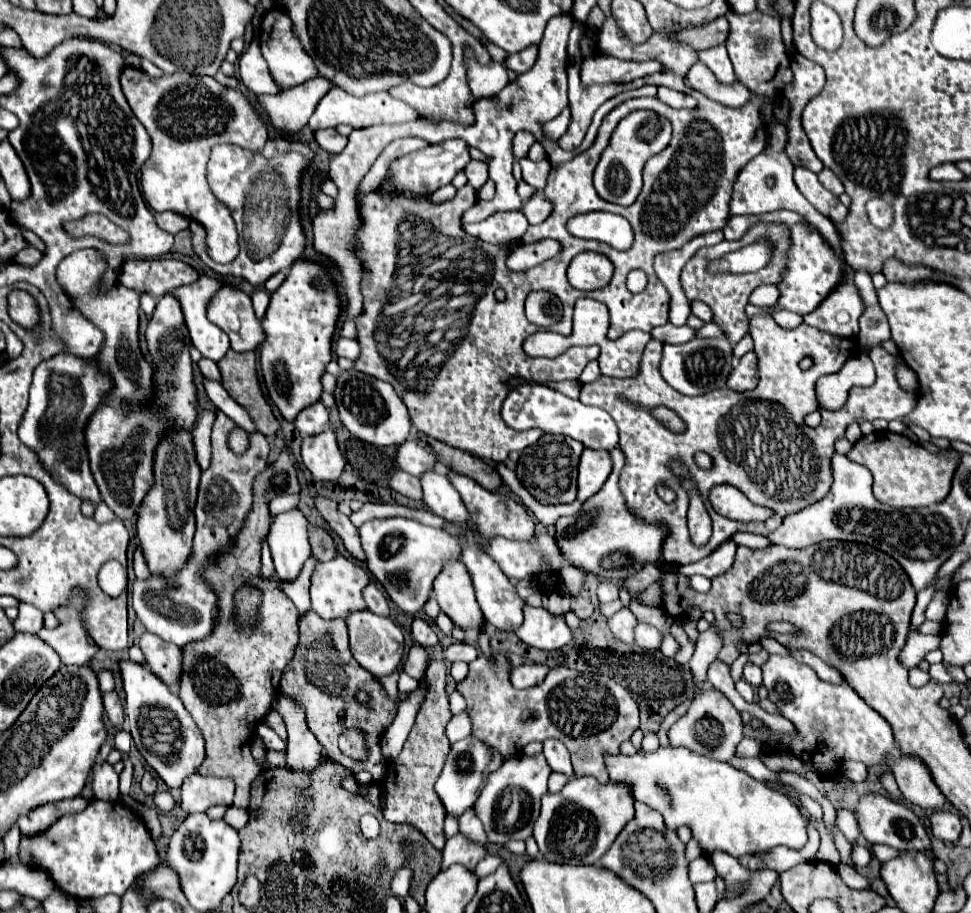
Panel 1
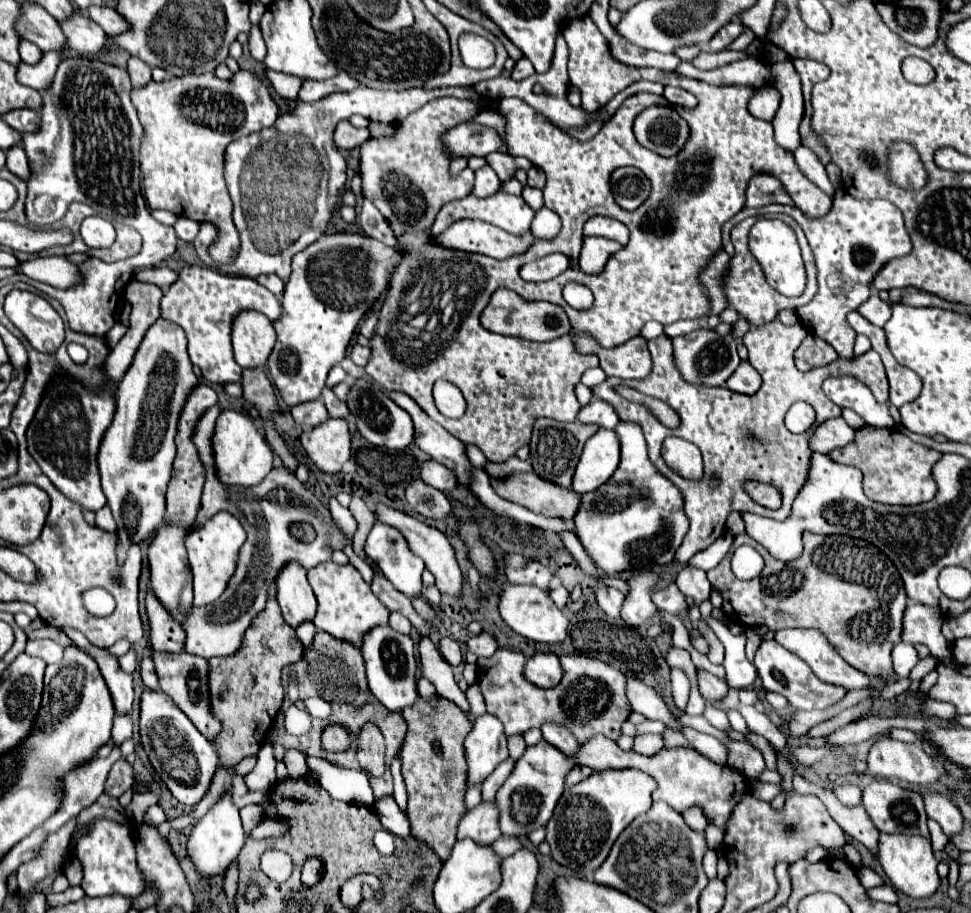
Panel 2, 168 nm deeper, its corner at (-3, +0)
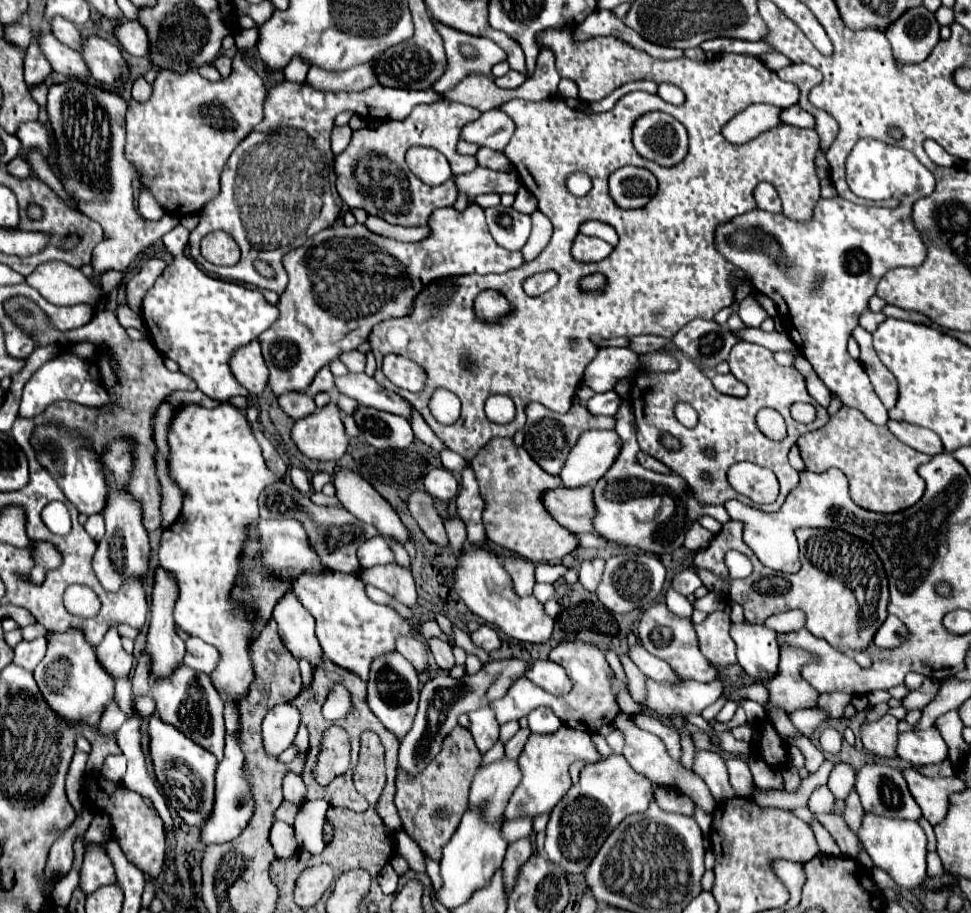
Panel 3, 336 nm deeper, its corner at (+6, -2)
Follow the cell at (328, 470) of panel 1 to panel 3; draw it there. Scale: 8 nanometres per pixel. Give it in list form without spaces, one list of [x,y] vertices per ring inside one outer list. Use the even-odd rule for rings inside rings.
[[[330,402],[328,406],[316,410],[316,414],[298,420],[292,428],[292,440],[298,450],[312,460],[340,460],[346,454],[348,436],[344,432],[336,402]]]

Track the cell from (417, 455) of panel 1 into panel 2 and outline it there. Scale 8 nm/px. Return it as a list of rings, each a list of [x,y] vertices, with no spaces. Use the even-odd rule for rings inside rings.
[[[435,460],[421,464],[421,480],[441,492],[451,492],[453,488],[457,488],[455,474],[447,466],[443,466]]]

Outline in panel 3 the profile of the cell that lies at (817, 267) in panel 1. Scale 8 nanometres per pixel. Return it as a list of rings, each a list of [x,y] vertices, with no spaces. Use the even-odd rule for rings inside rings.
[[[836,196],[820,198],[814,208],[814,218],[808,224],[788,220],[784,214],[772,214],[756,208],[734,216],[716,230],[716,250],[736,268],[744,270],[758,292],[768,296],[780,294],[784,298],[788,306],[784,326],[788,330],[798,330],[798,334],[790,334],[790,338],[812,364],[824,386],[842,402],[842,406],[860,410],[878,426],[888,422],[888,410],[876,396],[860,362],[850,358],[846,342],[852,328],[858,326],[858,314],[868,308],[868,298],[875,295],[878,280],[884,276],[884,272],[898,266],[918,266],[924,262],[926,248],[920,234],[914,230],[910,214],[912,206],[862,206]],[[740,228],[762,228],[776,234],[784,254],[792,258],[794,268],[784,272],[756,250],[732,248],[728,244],[728,236]]]

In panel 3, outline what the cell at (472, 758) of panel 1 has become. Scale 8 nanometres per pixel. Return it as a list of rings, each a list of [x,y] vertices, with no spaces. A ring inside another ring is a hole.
[[[490,708],[486,710],[474,710],[468,714],[470,718],[470,734],[476,742],[476,748],[480,754],[486,754],[496,742],[498,742],[498,722],[494,718],[494,712]]]

